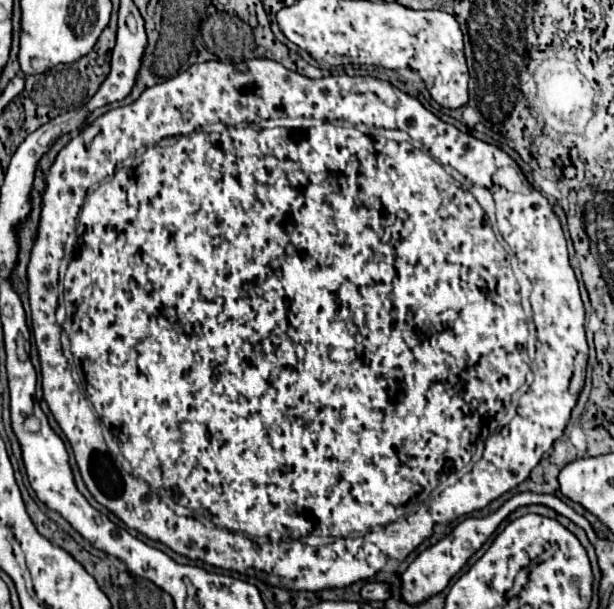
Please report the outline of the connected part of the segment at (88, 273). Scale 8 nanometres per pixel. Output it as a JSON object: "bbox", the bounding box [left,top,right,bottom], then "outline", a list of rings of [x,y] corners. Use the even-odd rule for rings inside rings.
{"bbox":[28,59,589,591],"outline":[[[250,59],[250,61],[242,61],[242,63],[220,63],[220,61],[206,61],[206,63],[196,63],[196,65],[192,65],[192,67],[190,67],[190,69],[188,69],[188,71],[184,71],[184,73],[180,73],[180,75],[176,75],[176,77],[172,77],[172,79],[168,79],[168,81],[164,81],[164,83],[158,83],[158,85],[156,85],[156,87],[150,87],[150,89],[148,89],[148,91],[144,91],[144,93],[142,93],[142,95],[140,95],[140,99],[138,99],[138,101],[134,101],[134,103],[132,103],[132,105],[124,105],[124,107],[116,107],[116,109],[112,109],[112,111],[108,111],[108,113],[104,113],[104,115],[102,115],[102,131],[100,131],[100,133],[98,133],[98,135],[96,135],[96,137],[94,137],[94,139],[92,139],[92,143],[90,143],[90,145],[82,145],[82,135],[78,135],[78,137],[74,137],[74,139],[72,139],[72,141],[70,141],[70,143],[68,143],[68,145],[66,145],[66,147],[64,147],[64,149],[62,149],[62,151],[60,151],[60,153],[58,153],[58,157],[56,157],[56,161],[54,161],[54,165],[52,165],[52,167],[50,167],[50,173],[48,173],[48,179],[46,179],[46,183],[48,183],[48,185],[46,185],[46,191],[44,191],[44,197],[42,197],[42,215],[40,215],[40,225],[38,225],[38,237],[36,237],[36,241],[34,241],[34,247],[32,247],[32,255],[30,255],[30,263],[28,263],[28,293],[30,293],[30,307],[32,307],[32,331],[34,331],[34,339],[36,339],[36,345],[38,345],[38,353],[40,353],[40,365],[42,365],[42,385],[44,385],[44,399],[46,399],[46,403],[48,403],[48,407],[50,407],[50,411],[52,411],[52,415],[54,415],[54,417],[56,417],[56,421],[58,421],[58,425],[60,425],[60,427],[62,427],[62,431],[64,431],[64,435],[66,435],[66,437],[68,437],[68,441],[70,441],[70,445],[72,445],[72,451],[74,451],[74,457],[76,457],[76,463],[78,463],[78,467],[80,467],[80,473],[82,473],[82,479],[84,479],[84,483],[86,483],[86,487],[88,487],[88,491],[90,491],[90,493],[92,493],[92,495],[94,495],[94,499],[96,499],[96,501],[98,501],[98,503],[102,503],[102,505],[104,505],[104,507],[108,507],[108,509],[110,509],[110,511],[112,511],[112,513],[114,513],[114,515],[116,515],[116,517],[120,517],[120,519],[122,519],[122,521],[124,521],[124,523],[126,523],[126,525],[128,525],[128,527],[130,527],[130,529],[136,529],[136,531],[140,531],[140,533],[144,533],[144,535],[146,535],[146,537],[150,537],[150,539],[154,539],[154,541],[160,541],[160,543],[164,543],[164,545],[166,545],[166,547],[170,547],[170,549],[172,549],[172,551],[174,551],[174,553],[180,553],[180,555],[184,555],[184,557],[190,557],[190,559],[200,559],[200,561],[204,561],[204,563],[208,563],[208,565],[214,565],[214,567],[220,567],[220,569],[228,569],[228,571],[236,571],[236,573],[240,573],[240,575],[246,575],[246,577],[254,577],[254,579],[260,579],[260,581],[264,581],[264,583],[270,583],[270,585],[276,585],[276,587],[282,587],[282,589],[292,589],[292,591],[300,591],[300,589],[302,589],[302,591],[320,591],[320,589],[332,589],[332,587],[348,587],[348,585],[352,585],[352,583],[356,583],[356,581],[366,581],[366,579],[372,579],[372,577],[374,577],[374,575],[376,575],[376,573],[378,573],[378,571],[380,571],[380,569],[382,569],[382,567],[384,567],[384,565],[386,565],[386,563],[388,563],[388,559],[398,559],[398,561],[402,561],[402,559],[406,559],[406,557],[408,557],[408,555],[410,555],[410,553],[412,553],[412,551],[414,551],[414,549],[416,549],[416,547],[418,547],[418,545],[420,545],[420,543],[422,543],[422,541],[424,541],[424,539],[428,539],[428,537],[430,537],[430,535],[432,535],[432,531],[434,531],[434,525],[442,525],[442,523],[450,523],[450,521],[454,521],[454,519],[458,519],[458,517],[462,517],[462,515],[468,515],[468,513],[472,513],[472,511],[478,511],[478,509],[482,509],[482,507],[486,507],[486,505],[488,505],[488,503],[490,503],[490,501],[494,501],[494,499],[496,499],[496,497],[500,497],[500,495],[502,495],[502,493],[506,493],[506,491],[510,491],[510,489],[514,489],[514,487],[516,487],[516,485],[520,485],[520,483],[522,483],[522,481],[526,481],[526,479],[528,479],[528,475],[530,475],[530,471],[532,471],[532,469],[534,469],[534,467],[536,467],[536,465],[538,465],[538,461],[540,461],[540,459],[542,459],[542,455],[544,455],[544,453],[546,453],[546,451],[548,451],[548,449],[550,449],[550,447],[552,447],[552,443],[554,443],[554,441],[556,441],[556,439],[558,439],[558,437],[560,437],[560,435],[562,435],[562,433],[564,433],[564,427],[566,427],[566,423],[568,423],[568,419],[570,419],[570,411],[572,411],[572,407],[574,407],[574,405],[576,405],[576,399],[578,399],[578,397],[576,397],[576,395],[572,395],[572,393],[570,393],[570,389],[568,389],[568,385],[570,385],[570,377],[571,377],[571,379],[582,379],[582,380],[583,380],[583,382],[584,382],[584,381],[585,381],[585,376],[586,376],[586,368],[587,368],[587,362],[588,362],[588,354],[589,354],[589,346],[588,346],[588,343],[587,343],[587,340],[586,340],[586,333],[584,333],[584,305],[583,305],[583,302],[582,302],[582,299],[580,299],[580,291],[578,291],[578,281],[576,281],[576,275],[574,275],[574,271],[572,271],[572,267],[570,267],[570,263],[568,263],[568,251],[566,251],[566,239],[564,239],[564,235],[562,235],[562,227],[560,227],[560,221],[558,221],[558,217],[556,217],[556,215],[554,215],[554,211],[552,211],[552,207],[550,207],[550,205],[548,205],[548,201],[546,201],[546,199],[544,199],[544,195],[542,195],[542,193],[538,193],[538,191],[536,191],[536,189],[534,189],[534,187],[528,187],[528,191],[508,191],[508,189],[506,189],[506,187],[500,187],[500,185],[494,185],[494,181],[492,181],[492,177],[494,177],[494,173],[496,173],[496,171],[498,171],[498,169],[502,169],[502,167],[516,167],[516,163],[514,163],[514,161],[512,161],[512,159],[510,159],[510,157],[508,157],[508,155],[506,155],[506,153],[504,153],[504,151],[502,151],[502,149],[498,149],[498,147],[496,147],[496,145],[488,145],[488,143],[484,143],[484,141],[478,141],[478,139],[474,139],[474,137],[470,137],[470,135],[466,135],[466,133],[462,133],[462,131],[458,131],[458,129],[456,129],[456,127],[452,127],[452,125],[448,125],[448,123],[444,123],[444,121],[440,121],[440,119],[438,119],[438,117],[436,117],[436,115],[434,115],[434,113],[430,113],[430,111],[428,111],[428,109],[424,109],[424,107],[422,107],[422,103],[420,103],[420,101],[418,101],[418,99],[414,99],[414,97],[410,97],[410,95],[406,95],[406,93],[402,93],[402,91],[398,91],[398,99],[400,99],[400,105],[398,105],[398,107],[394,107],[394,109],[392,109],[392,107],[388,107],[388,105],[384,105],[384,103],[382,103],[382,99],[380,99],[380,97],[378,97],[378,95],[376,95],[376,93],[372,93],[372,91],[366,91],[366,93],[362,93],[362,91],[360,91],[360,87],[358,87],[358,83],[356,83],[356,77],[348,77],[348,75],[338,75],[338,77],[334,77],[334,75],[328,75],[328,77],[322,77],[322,79],[308,79],[308,77],[304,77],[304,75],[300,75],[300,73],[296,73],[296,71],[290,71],[290,69],[286,69],[286,67],[282,67],[282,65],[280,65],[280,63],[276,63],[276,61],[270,61],[270,59]],[[284,117],[288,117],[288,119],[308,119],[308,121],[310,121],[310,119],[312,119],[312,121],[310,121],[310,123],[308,123],[308,125],[310,125],[310,127],[308,127],[308,129],[278,129],[278,127],[272,127],[272,129],[268,129],[268,127],[262,127],[262,125],[260,125],[260,123],[262,123],[262,121],[270,121],[270,119],[284,119]],[[487,208],[495,208],[495,214],[494,214],[494,215],[493,215],[493,213],[492,213],[492,214],[491,214],[491,213],[490,213],[490,217],[489,217],[489,215],[488,215],[488,216],[487,216]],[[76,217],[78,217],[78,219],[80,219],[80,227],[78,227],[78,231],[80,231],[80,235],[78,235],[78,247],[76,247],[76,251],[74,251],[74,253],[72,253],[72,257],[70,257],[70,263],[68,263],[68,271],[66,271],[66,279],[64,279],[64,299],[66,299],[66,306],[65,306],[65,303],[64,303],[64,300],[63,300],[63,299],[62,299],[62,297],[63,297],[63,293],[61,293],[61,294],[60,294],[60,295],[59,295],[59,296],[60,296],[60,299],[59,299],[59,306],[58,306],[58,269],[60,269],[60,263],[62,263],[62,257],[64,257],[64,243],[66,243],[66,239],[68,239],[68,235],[70,235],[70,233],[72,233],[72,231],[74,231],[74,229],[70,229],[70,227],[72,227],[72,225],[76,225]],[[62,330],[63,330],[63,331],[65,331],[65,332],[66,332],[66,333],[67,333],[67,334],[68,334],[68,337],[70,337],[70,345],[72,345],[72,353],[71,353],[71,351],[70,351],[70,346],[69,346],[69,342],[66,342],[66,343],[64,343],[64,342],[63,342],[63,343],[62,343],[62,345],[61,345],[61,341],[60,341],[60,336],[61,336],[61,331],[62,331]],[[526,343],[536,343],[536,357],[534,357],[534,361],[532,361],[532,373],[534,373],[534,377],[533,377],[533,374],[531,374],[531,373],[530,373],[530,374],[527,374],[527,376],[526,376],[526,373],[529,373],[529,372],[530,372],[530,371],[531,371],[531,360],[530,360],[530,358],[529,358],[529,356],[528,356],[528,353],[526,353]],[[462,369],[464,369],[464,373],[466,373],[466,369],[468,369],[468,373],[470,373],[470,375],[474,375],[474,379],[476,379],[476,381],[472,381],[472,383],[466,383],[466,387],[464,387],[464,383],[460,383],[460,373],[462,373]],[[78,386],[79,386],[79,387],[80,387],[80,389],[81,389],[81,390],[82,390],[82,391],[84,391],[84,392],[85,392],[85,395],[86,395],[86,397],[88,397],[88,401],[89,401],[89,402],[90,402],[90,404],[91,404],[91,405],[92,405],[92,407],[93,407],[93,409],[94,409],[94,411],[95,411],[95,413],[92,413],[92,409],[90,409],[90,407],[88,407],[88,401],[86,401],[86,397],[84,397],[84,395],[82,395],[82,393],[80,393],[80,389],[78,389]],[[100,421],[102,421],[102,423],[103,423],[103,424],[104,424],[104,425],[105,425],[105,426],[106,426],[106,427],[107,427],[107,428],[105,428],[105,432],[106,432],[106,429],[107,429],[107,430],[109,430],[109,431],[110,431],[110,432],[111,432],[111,434],[112,434],[112,436],[114,436],[114,437],[116,437],[116,439],[118,439],[118,445],[120,445],[120,451],[122,451],[122,455],[124,455],[124,457],[126,457],[126,459],[128,459],[128,461],[130,461],[130,464],[131,464],[131,466],[132,466],[132,469],[134,469],[134,473],[136,473],[136,475],[138,475],[138,477],[136,477],[136,475],[134,475],[134,473],[128,473],[128,471],[124,471],[124,475],[122,475],[122,471],[120,471],[120,467],[116,467],[116,461],[114,461],[114,459],[112,459],[112,457],[110,457],[110,453],[108,453],[108,447],[106,447],[106,443],[104,443],[104,437],[102,437],[102,425],[100,425]],[[480,439],[484,439],[484,441],[486,441],[486,447],[484,447],[484,455],[482,455],[482,459],[480,459],[480,461],[478,461],[478,463],[476,463],[476,465],[474,465],[474,467],[472,467],[472,471],[470,471],[470,473],[466,473],[466,475],[464,475],[464,477],[462,477],[462,475],[456,475],[456,473],[458,473],[458,471],[464,471],[464,467],[468,467],[468,463],[470,463],[470,461],[472,461],[472,455],[474,455],[474,451],[476,451],[476,441],[480,441]],[[160,493],[164,493],[164,495],[172,495],[172,497],[174,497],[174,499],[176,499],[176,501],[178,501],[178,497],[180,497],[180,495],[185,495],[185,496],[186,496],[186,497],[188,497],[188,509],[192,509],[192,511],[194,511],[194,513],[196,513],[196,515],[192,515],[192,517],[180,517],[180,515],[176,515],[176,513],[174,513],[174,511],[172,511],[172,509],[170,509],[170,507],[168,507],[168,505],[166,505],[166,503],[162,503],[162,499],[160,499]],[[308,535],[316,535],[316,537],[332,537],[332,539],[334,539],[334,541],[332,541],[332,543],[336,543],[336,545],[332,545],[332,543],[326,543],[326,545],[308,545],[308,543],[304,543],[304,541],[302,541],[302,537],[308,537]],[[254,537],[268,537],[268,539],[270,539],[270,541],[268,541],[268,543],[258,543],[258,541],[254,541]]]}

